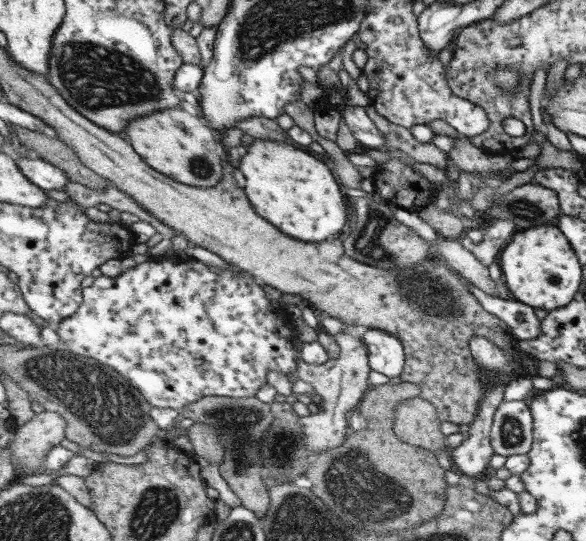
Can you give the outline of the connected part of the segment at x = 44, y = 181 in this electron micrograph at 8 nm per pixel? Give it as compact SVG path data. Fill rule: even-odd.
M28 155L16 158L22 172L42 190L63 190L71 183L70 176L57 165L52 165L42 157Z

